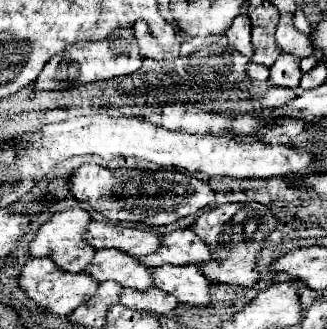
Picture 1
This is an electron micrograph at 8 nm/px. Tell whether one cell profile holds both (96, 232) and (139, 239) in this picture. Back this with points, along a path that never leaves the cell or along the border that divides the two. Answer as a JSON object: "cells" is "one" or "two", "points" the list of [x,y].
{"cells":"one","points":[[99,231],[114,238]]}

